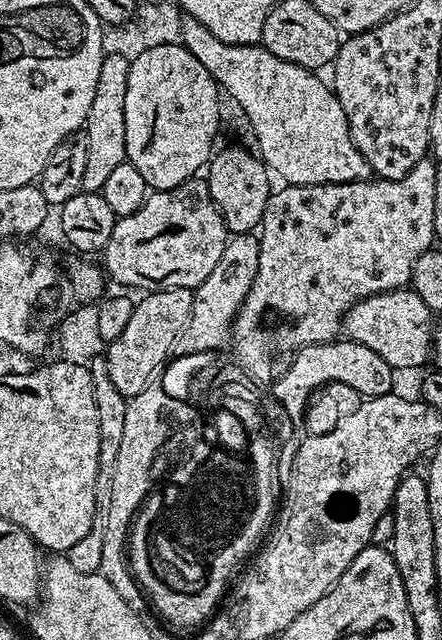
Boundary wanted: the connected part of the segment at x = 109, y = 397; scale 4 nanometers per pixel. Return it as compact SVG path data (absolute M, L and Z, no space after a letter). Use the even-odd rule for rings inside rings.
M99 356L89 366L93 379L93 399L97 403L97 435L99 436L99 470L97 471L97 487L95 488L95 518L93 527L89 527L89 535L83 536L78 543L73 543L66 551L68 563L77 571L98 573L101 567L101 547L105 544L105 515L109 515L109 499L113 487L113 475L117 467L117 454L121 448L121 438L125 432L125 407L128 398L113 387L113 379L109 379L109 367L106 356Z

